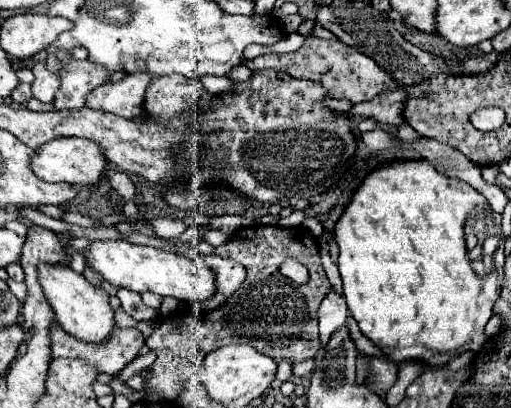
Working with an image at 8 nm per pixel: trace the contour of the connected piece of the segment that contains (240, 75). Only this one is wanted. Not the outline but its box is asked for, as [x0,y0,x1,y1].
[227,65,252,83]

